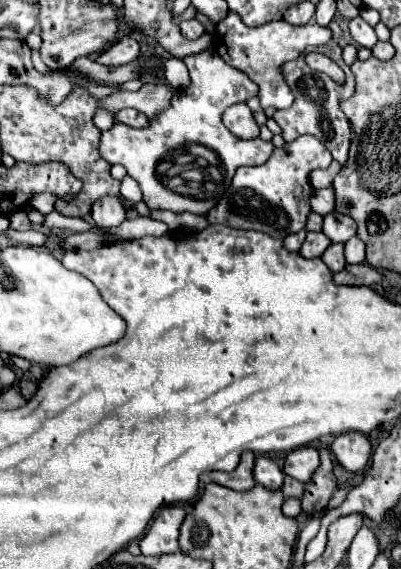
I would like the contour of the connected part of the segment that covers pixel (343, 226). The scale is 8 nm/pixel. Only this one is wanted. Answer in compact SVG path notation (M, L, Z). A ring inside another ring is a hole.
M330 212L324 216L324 226L322 232L332 240L332 242L346 242L356 234L356 222L340 212Z

